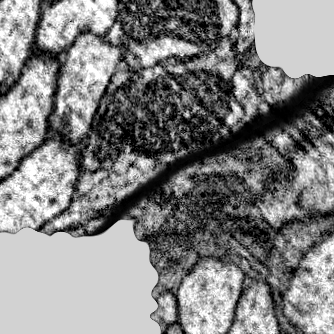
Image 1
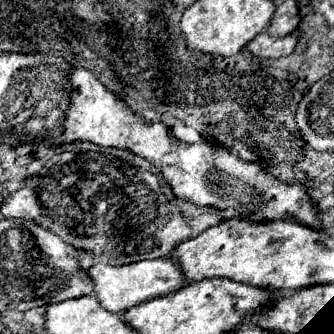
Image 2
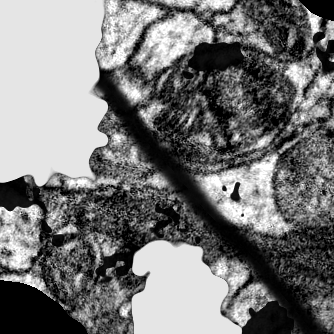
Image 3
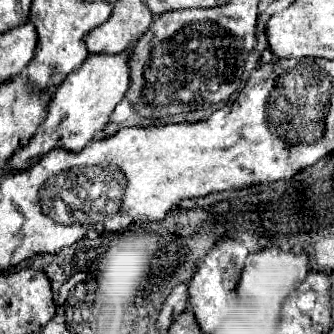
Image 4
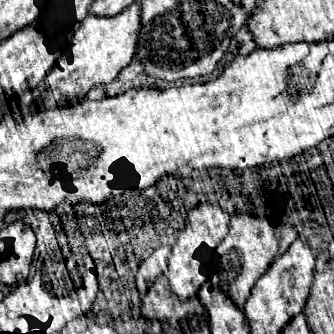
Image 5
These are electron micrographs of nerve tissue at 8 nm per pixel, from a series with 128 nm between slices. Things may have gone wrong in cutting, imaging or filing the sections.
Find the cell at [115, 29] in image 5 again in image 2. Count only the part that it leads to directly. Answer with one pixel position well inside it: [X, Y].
[286, 256]

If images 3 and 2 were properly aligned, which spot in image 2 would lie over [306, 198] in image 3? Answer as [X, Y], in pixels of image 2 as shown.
[50, 87]

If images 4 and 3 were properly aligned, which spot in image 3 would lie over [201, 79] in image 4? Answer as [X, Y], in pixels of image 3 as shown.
[238, 120]

